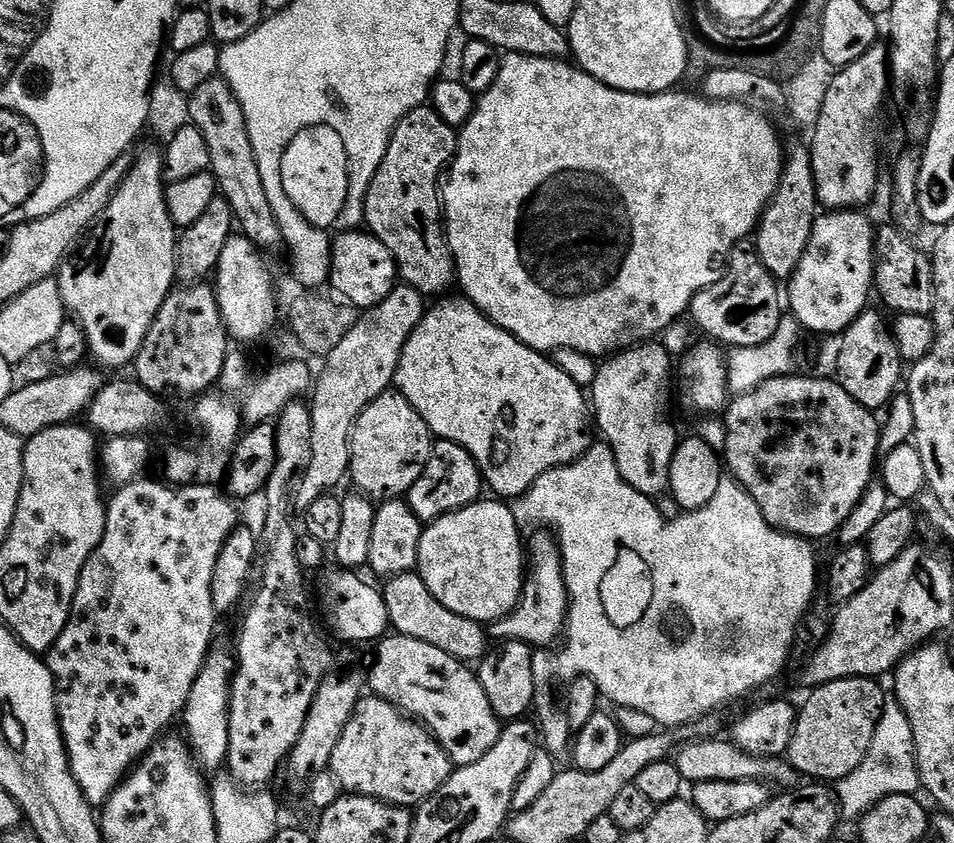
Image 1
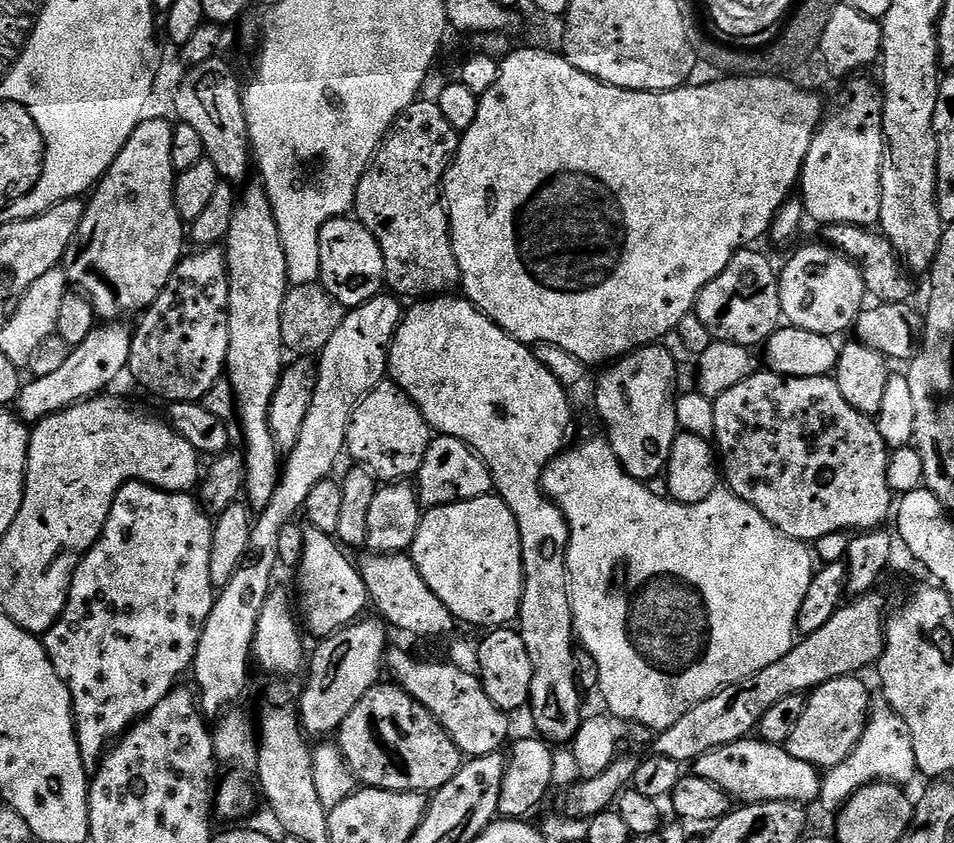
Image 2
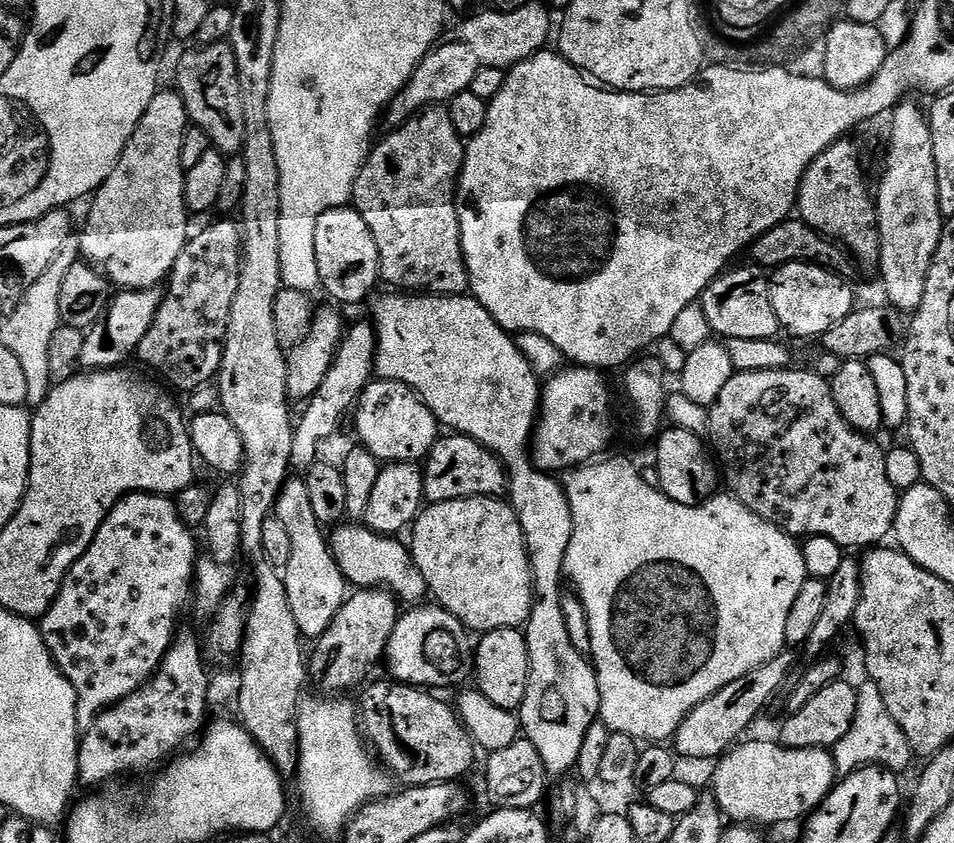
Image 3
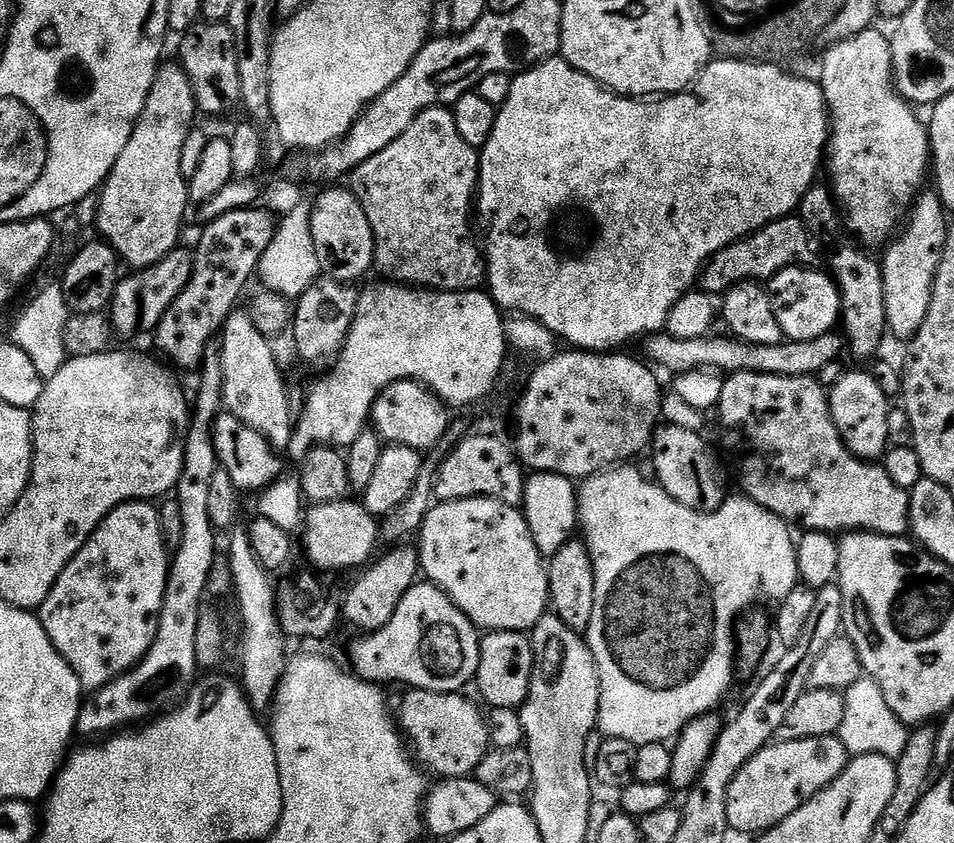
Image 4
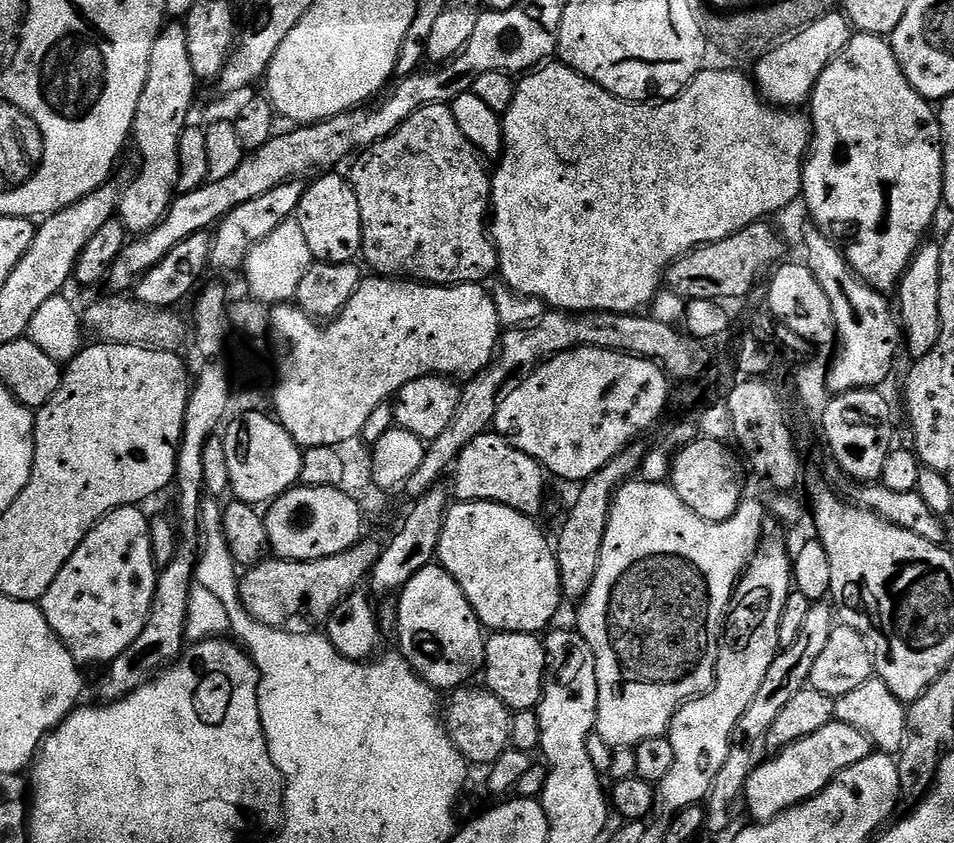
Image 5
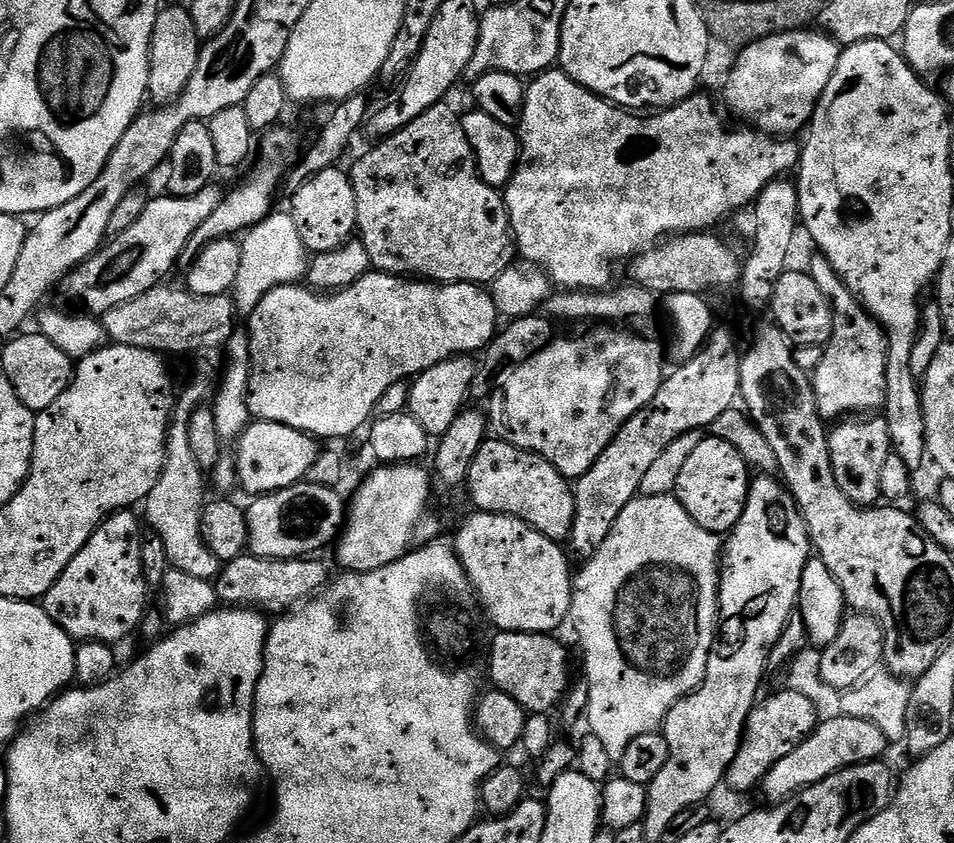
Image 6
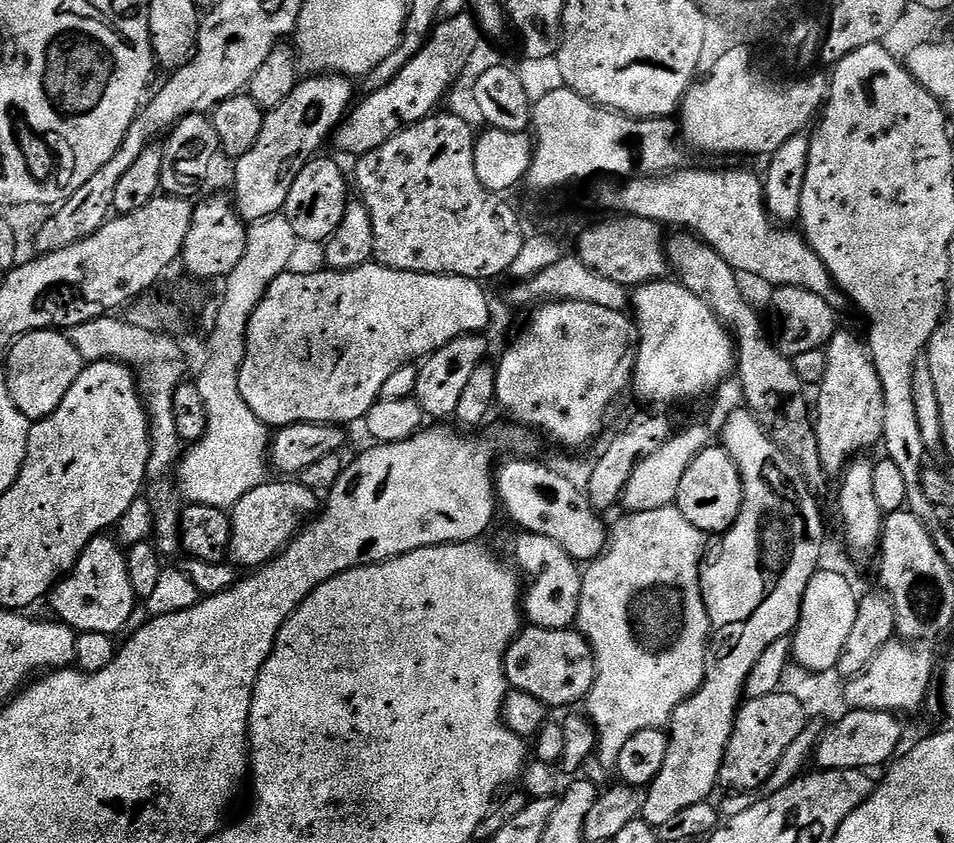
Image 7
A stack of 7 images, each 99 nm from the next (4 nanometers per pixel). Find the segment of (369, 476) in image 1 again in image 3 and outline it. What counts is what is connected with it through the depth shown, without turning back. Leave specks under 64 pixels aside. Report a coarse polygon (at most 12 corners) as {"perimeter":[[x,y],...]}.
{"perimeter":[[373,379],[354,409],[384,464],[423,461],[442,426],[410,386]]}

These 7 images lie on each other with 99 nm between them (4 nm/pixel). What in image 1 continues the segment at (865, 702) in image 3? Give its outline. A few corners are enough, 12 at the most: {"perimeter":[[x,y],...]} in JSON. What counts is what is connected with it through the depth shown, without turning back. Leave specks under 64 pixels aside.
{"perimeter":[[885,699],[866,758],[835,781],[856,822],[882,798],[920,791],[914,730]]}

